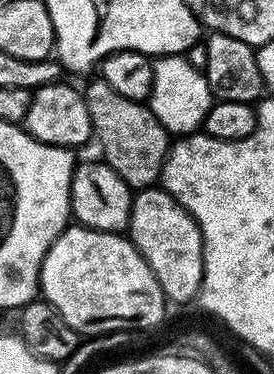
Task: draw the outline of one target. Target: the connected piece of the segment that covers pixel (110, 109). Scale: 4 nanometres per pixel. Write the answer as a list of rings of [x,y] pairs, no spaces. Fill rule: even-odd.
[[[95,78],[83,85],[86,110],[90,110],[92,135],[95,143],[100,143],[99,155],[133,190],[151,188],[157,183],[164,169],[170,147],[170,134],[154,118],[147,103],[130,98],[122,98],[110,82]]]

